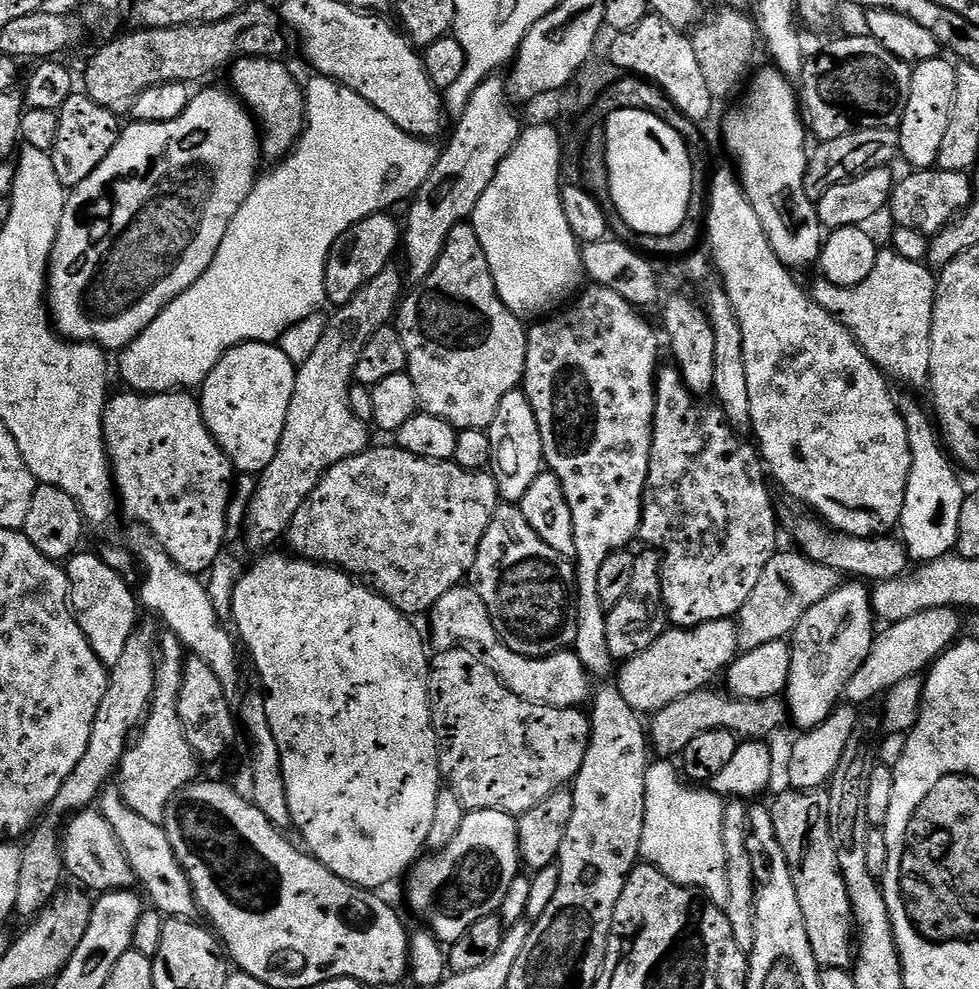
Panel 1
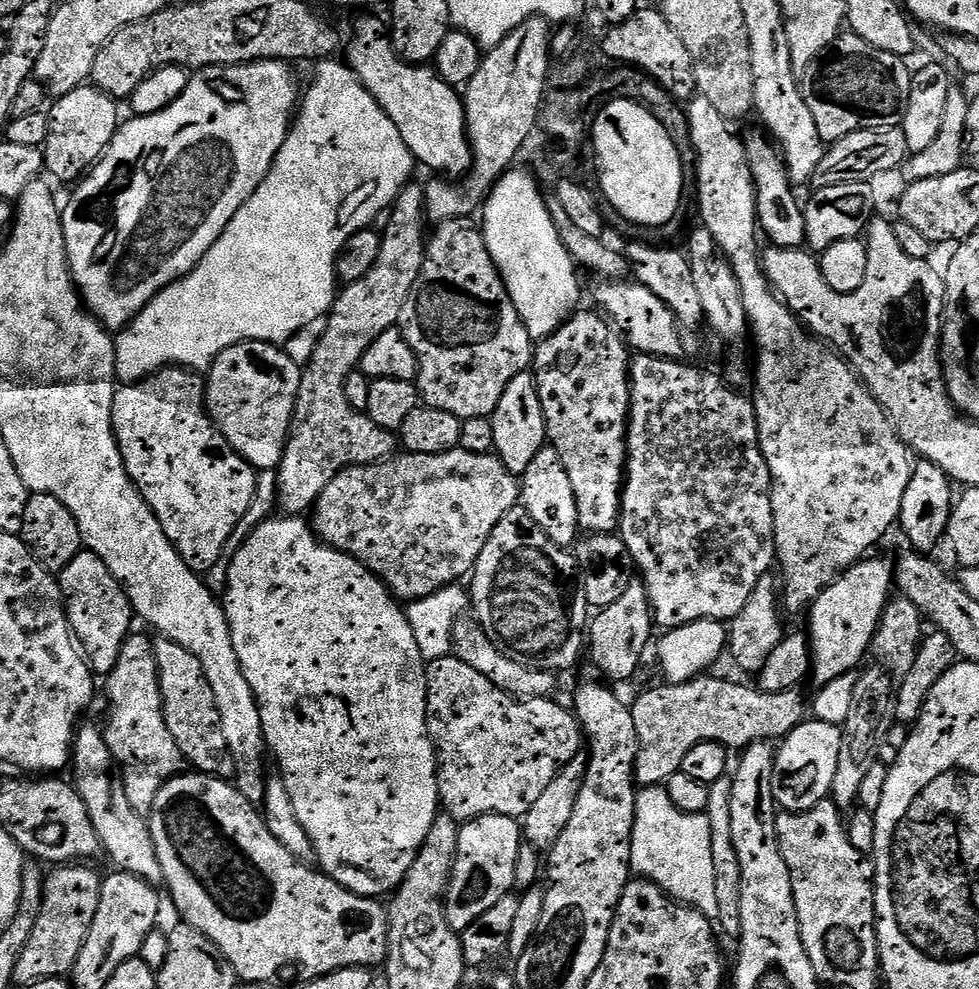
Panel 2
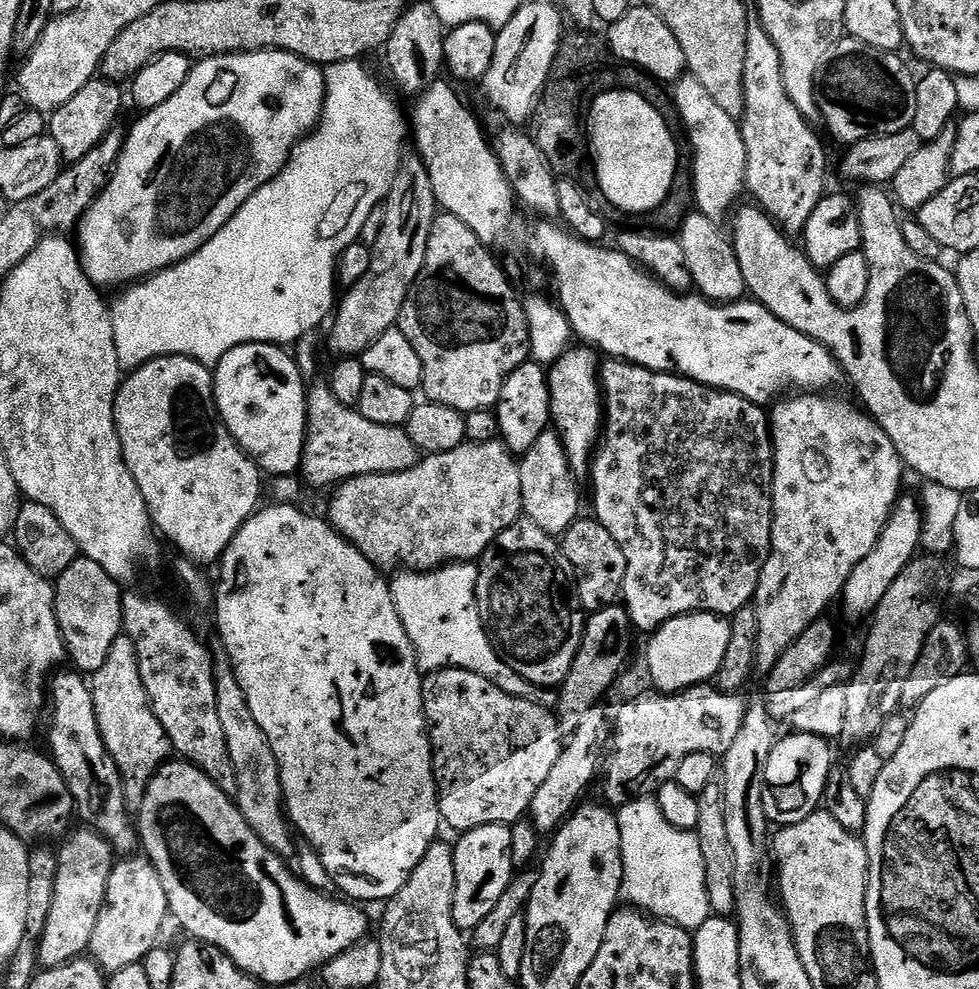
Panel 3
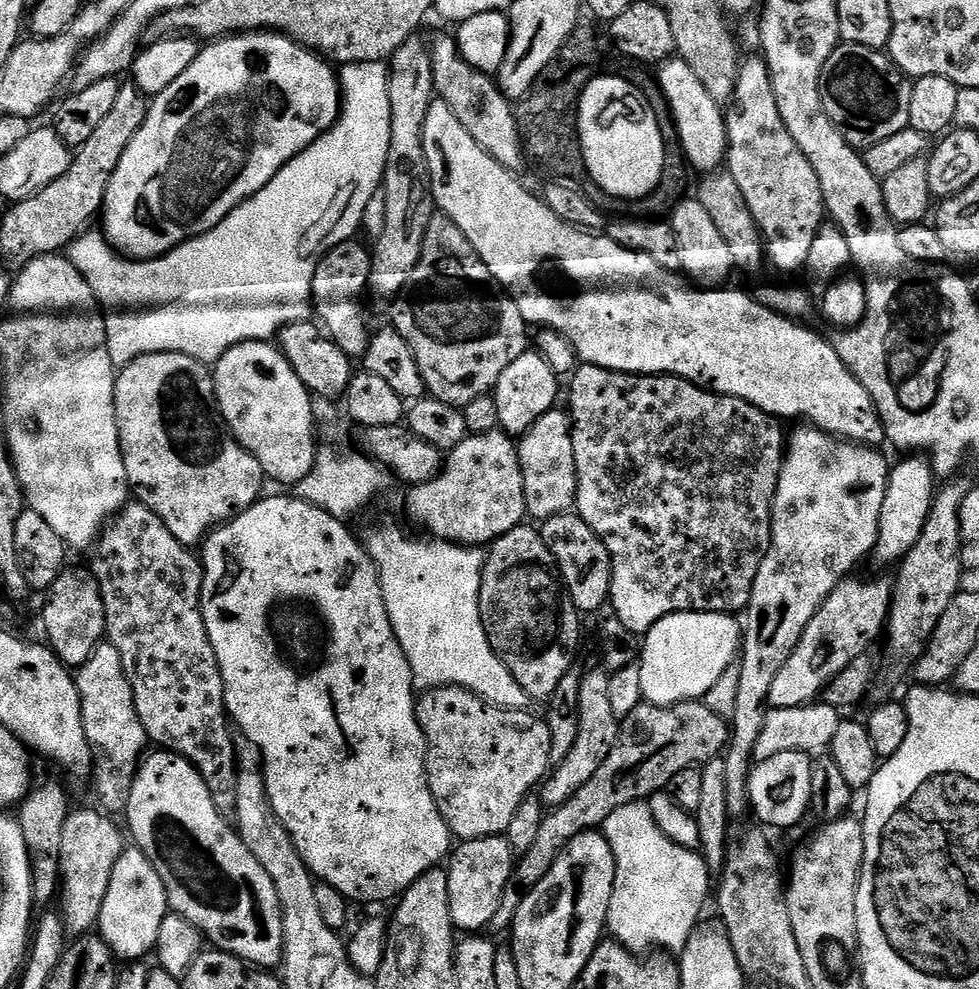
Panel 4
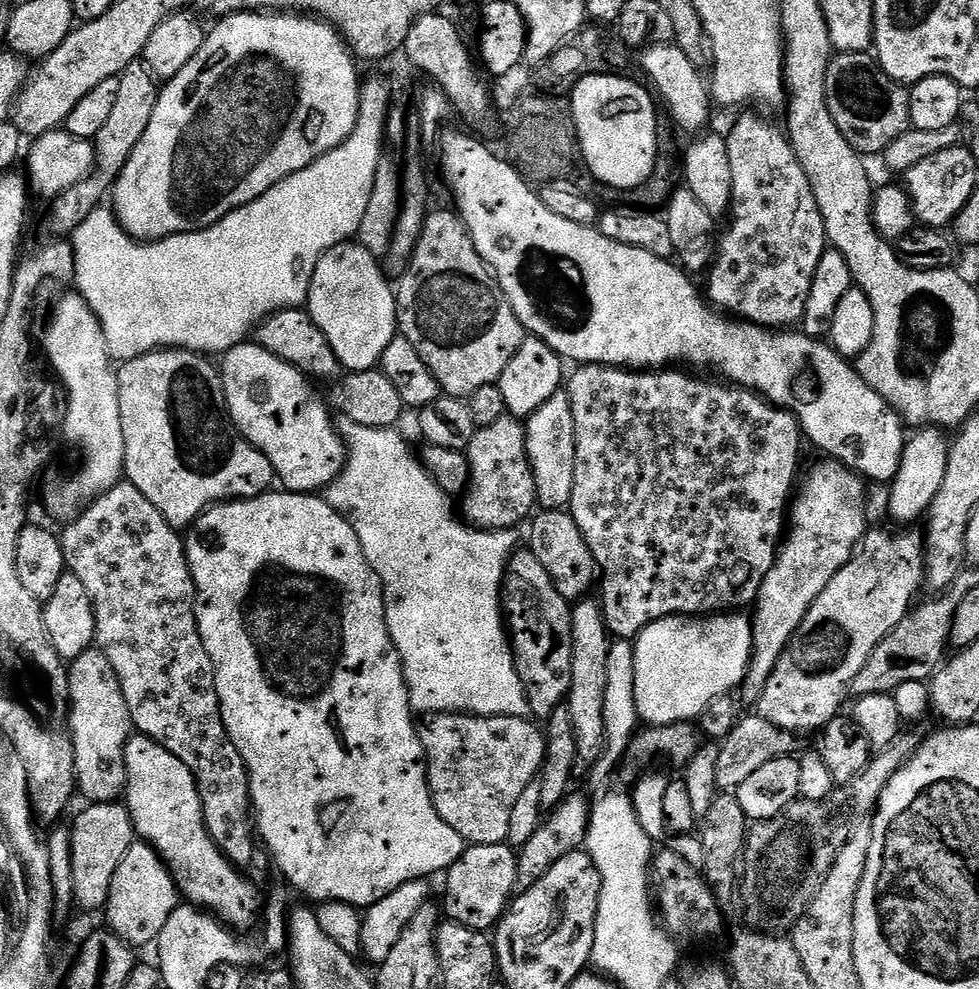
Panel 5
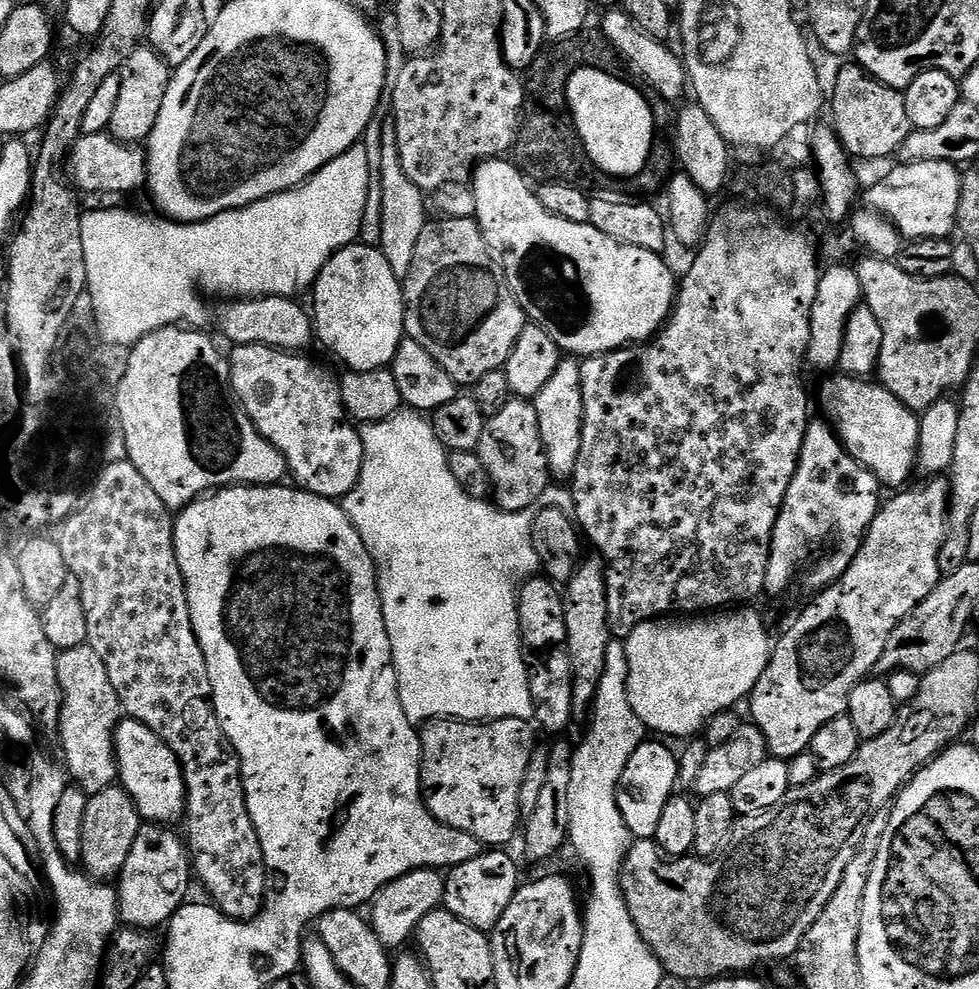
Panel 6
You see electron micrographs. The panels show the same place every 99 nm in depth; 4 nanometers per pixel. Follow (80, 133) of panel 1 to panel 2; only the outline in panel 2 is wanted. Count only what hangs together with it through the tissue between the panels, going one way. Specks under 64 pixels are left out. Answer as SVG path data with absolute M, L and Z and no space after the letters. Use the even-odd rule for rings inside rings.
M95 86L70 90L64 96L55 97L54 103L56 105L52 109L49 107L46 112L48 137L42 149L46 172L53 181L61 180L62 183L71 185L87 176L92 167L104 157L105 150L122 123L121 105Z

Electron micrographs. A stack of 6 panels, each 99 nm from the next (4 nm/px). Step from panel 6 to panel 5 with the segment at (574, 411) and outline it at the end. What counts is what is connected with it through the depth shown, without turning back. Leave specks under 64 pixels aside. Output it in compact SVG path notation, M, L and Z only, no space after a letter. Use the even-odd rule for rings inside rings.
M567 391L556 392L550 402L542 402L524 424L528 461L536 482L536 503L544 510L564 510L571 505L576 465L574 414Z

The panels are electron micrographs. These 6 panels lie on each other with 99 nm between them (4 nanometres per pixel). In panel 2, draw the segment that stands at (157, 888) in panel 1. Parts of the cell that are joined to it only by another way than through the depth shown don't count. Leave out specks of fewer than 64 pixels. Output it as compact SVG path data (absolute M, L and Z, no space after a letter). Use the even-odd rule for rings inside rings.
M81 723L76 729L74 741L74 768L76 764L76 780L74 787L77 794L86 802L86 810L90 814L90 822L94 822L94 830L100 839L100 847L103 853L116 864L119 871L134 873L141 876L145 881L153 886L163 883L161 863L158 862L157 850L154 846L152 835L150 834L148 821L134 806L130 806L130 798L126 798L124 784L120 781L120 766L116 759L112 757L110 746L106 742L101 725Z

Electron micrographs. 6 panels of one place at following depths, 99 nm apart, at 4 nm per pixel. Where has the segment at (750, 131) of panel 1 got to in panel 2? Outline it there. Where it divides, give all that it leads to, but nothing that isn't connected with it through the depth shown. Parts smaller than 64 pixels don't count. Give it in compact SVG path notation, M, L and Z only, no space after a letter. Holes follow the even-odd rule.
M763 135L747 137L748 165L752 167L752 180L756 184L756 218L759 227L769 236L771 243L777 248L800 248L806 241L806 222L802 200L796 197L797 189L788 176L788 167L784 165L784 158L780 155L775 143Z

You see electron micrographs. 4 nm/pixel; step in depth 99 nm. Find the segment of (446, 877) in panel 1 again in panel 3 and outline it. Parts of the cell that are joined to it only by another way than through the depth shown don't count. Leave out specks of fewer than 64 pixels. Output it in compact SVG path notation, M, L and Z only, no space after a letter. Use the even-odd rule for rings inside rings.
M507 824L478 826L463 833L460 841L455 841L454 870L456 871L456 889L454 890L454 922L462 930L471 930L494 910L498 898L506 894L514 875L512 867L511 827Z

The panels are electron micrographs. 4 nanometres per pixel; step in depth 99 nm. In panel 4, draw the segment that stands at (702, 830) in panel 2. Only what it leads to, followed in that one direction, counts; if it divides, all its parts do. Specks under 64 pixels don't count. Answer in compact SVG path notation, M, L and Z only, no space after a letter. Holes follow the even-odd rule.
M647 803L622 806L606 818L602 826L604 837L608 839L610 850L616 859L614 874L614 894L610 894L607 931L611 939L633 954L648 954L651 948L669 948L674 954L680 954L687 944L697 924L702 920L700 911L704 903L709 903L708 879L710 873L703 855L691 848L678 846L676 841L666 838L654 822L654 814Z

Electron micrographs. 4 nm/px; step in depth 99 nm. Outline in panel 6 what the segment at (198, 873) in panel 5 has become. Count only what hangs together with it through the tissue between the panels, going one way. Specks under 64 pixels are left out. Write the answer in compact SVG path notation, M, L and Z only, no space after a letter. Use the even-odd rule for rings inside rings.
M121 719L116 727L116 764L120 767L119 783L140 812L141 821L172 826L183 817L186 789L184 775L176 756L142 722Z

